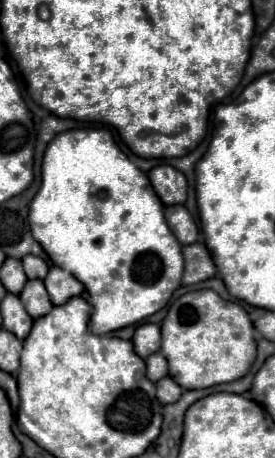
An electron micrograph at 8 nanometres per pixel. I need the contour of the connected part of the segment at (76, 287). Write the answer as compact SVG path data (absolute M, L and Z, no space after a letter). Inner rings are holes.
M51 266L49 274L43 282L45 282L45 288L55 306L67 302L73 296L81 296L81 292L83 292L83 284L59 266Z

